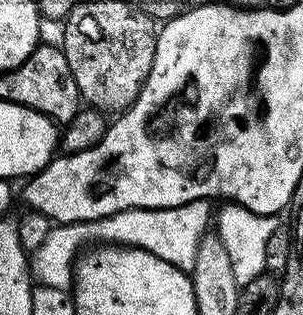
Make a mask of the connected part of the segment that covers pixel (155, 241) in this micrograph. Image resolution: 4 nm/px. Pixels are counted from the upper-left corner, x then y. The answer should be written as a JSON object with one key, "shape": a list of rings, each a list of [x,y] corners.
{"shape":[[[210,200],[195,201],[185,203],[181,207],[130,209],[96,221],[56,224],[49,231],[49,235],[45,235],[45,243],[41,243],[41,247],[37,247],[37,251],[30,254],[29,268],[32,278],[45,287],[70,290],[73,285],[73,266],[77,258],[96,243],[143,249],[146,253],[157,255],[157,259],[165,259],[165,263],[176,265],[184,271],[192,270],[200,241],[205,235],[203,229],[207,225],[207,220],[210,222],[213,217],[211,205]]]}

